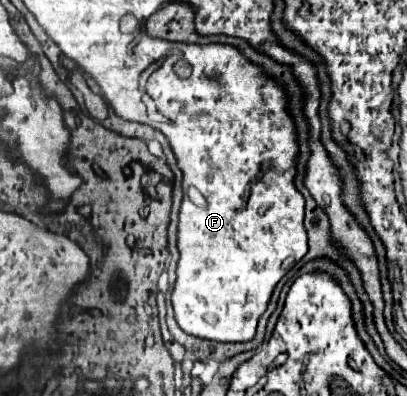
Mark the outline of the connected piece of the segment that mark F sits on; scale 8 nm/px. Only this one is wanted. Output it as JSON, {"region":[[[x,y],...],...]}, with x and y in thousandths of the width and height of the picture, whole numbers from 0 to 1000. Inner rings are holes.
{"region":[[[437,111],[437,141],[447,152],[457,152],[472,172],[472,187],[462,197],[447,197],[428,182],[423,162],[432,157],[432,141],[413,141],[403,146],[383,177],[373,177],[373,187],[364,192],[359,202],[359,222],[354,232],[383,253],[383,273],[393,288],[403,288],[408,298],[423,303],[423,318],[413,328],[398,328],[437,399],[437,419],[450,437],[447,472],[452,480],[452,495],[440,538],[437,563],[437,631],[442,631],[442,662],[437,662],[437,702],[432,702],[432,717],[428,717],[428,737],[423,737],[423,773],[428,773],[428,788],[432,788],[432,813],[442,818],[442,828],[472,848],[486,848],[486,854],[511,854],[511,859],[536,859],[536,864],[604,864],[604,859],[619,859],[624,843],[629,843],[629,818],[634,818],[634,803],[649,793],[658,763],[663,763],[663,747],[668,747],[668,732],[673,722],[688,712],[688,702],[757,636],[757,616],[752,616],[752,578],[747,573],[747,543],[749,543],[749,503],[722,470],[722,444],[727,444],[727,409],[732,409],[732,323],[722,313],[722,298],[708,288],[703,278],[703,263],[708,263],[708,242],[703,242],[703,227],[698,227],[698,212],[683,207],[678,197],[658,192],[644,167],[624,162],[619,152],[609,152],[600,141],[600,131],[585,121],[585,116],[570,116],[570,111]],[[644,409],[668,409],[663,429],[649,434],[649,444],[629,460],[634,439],[639,439],[639,419]]]}

